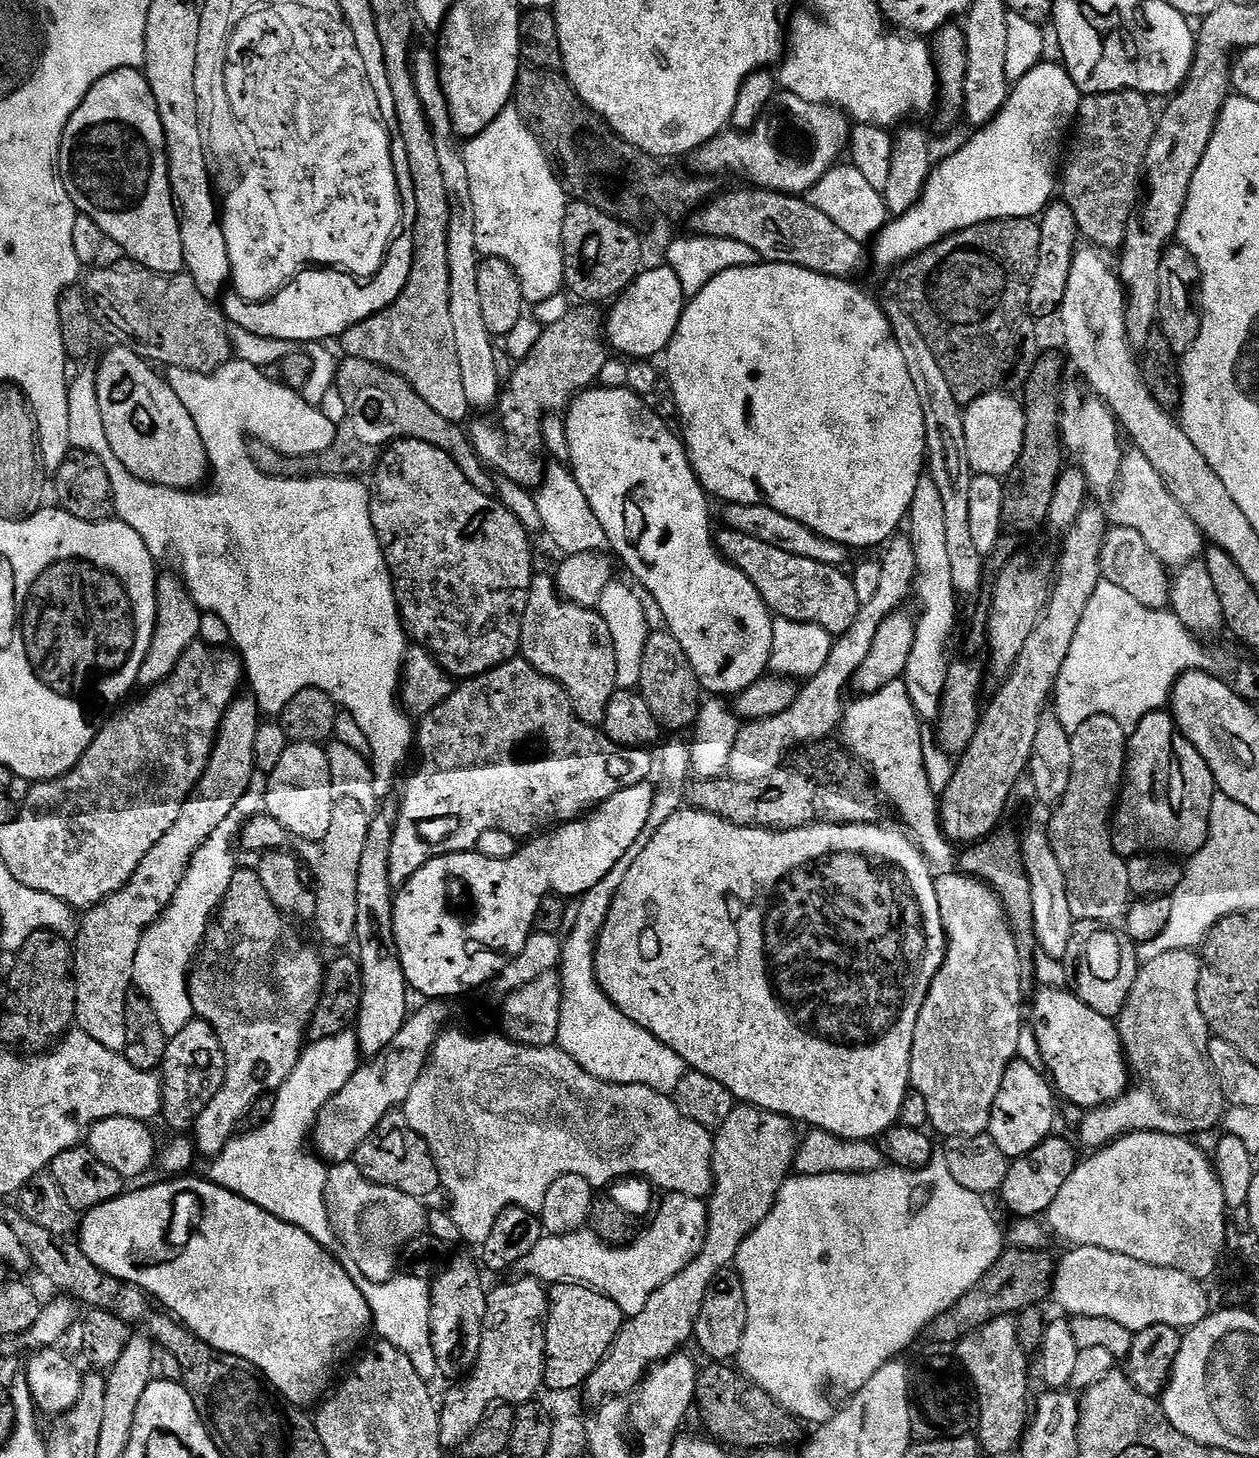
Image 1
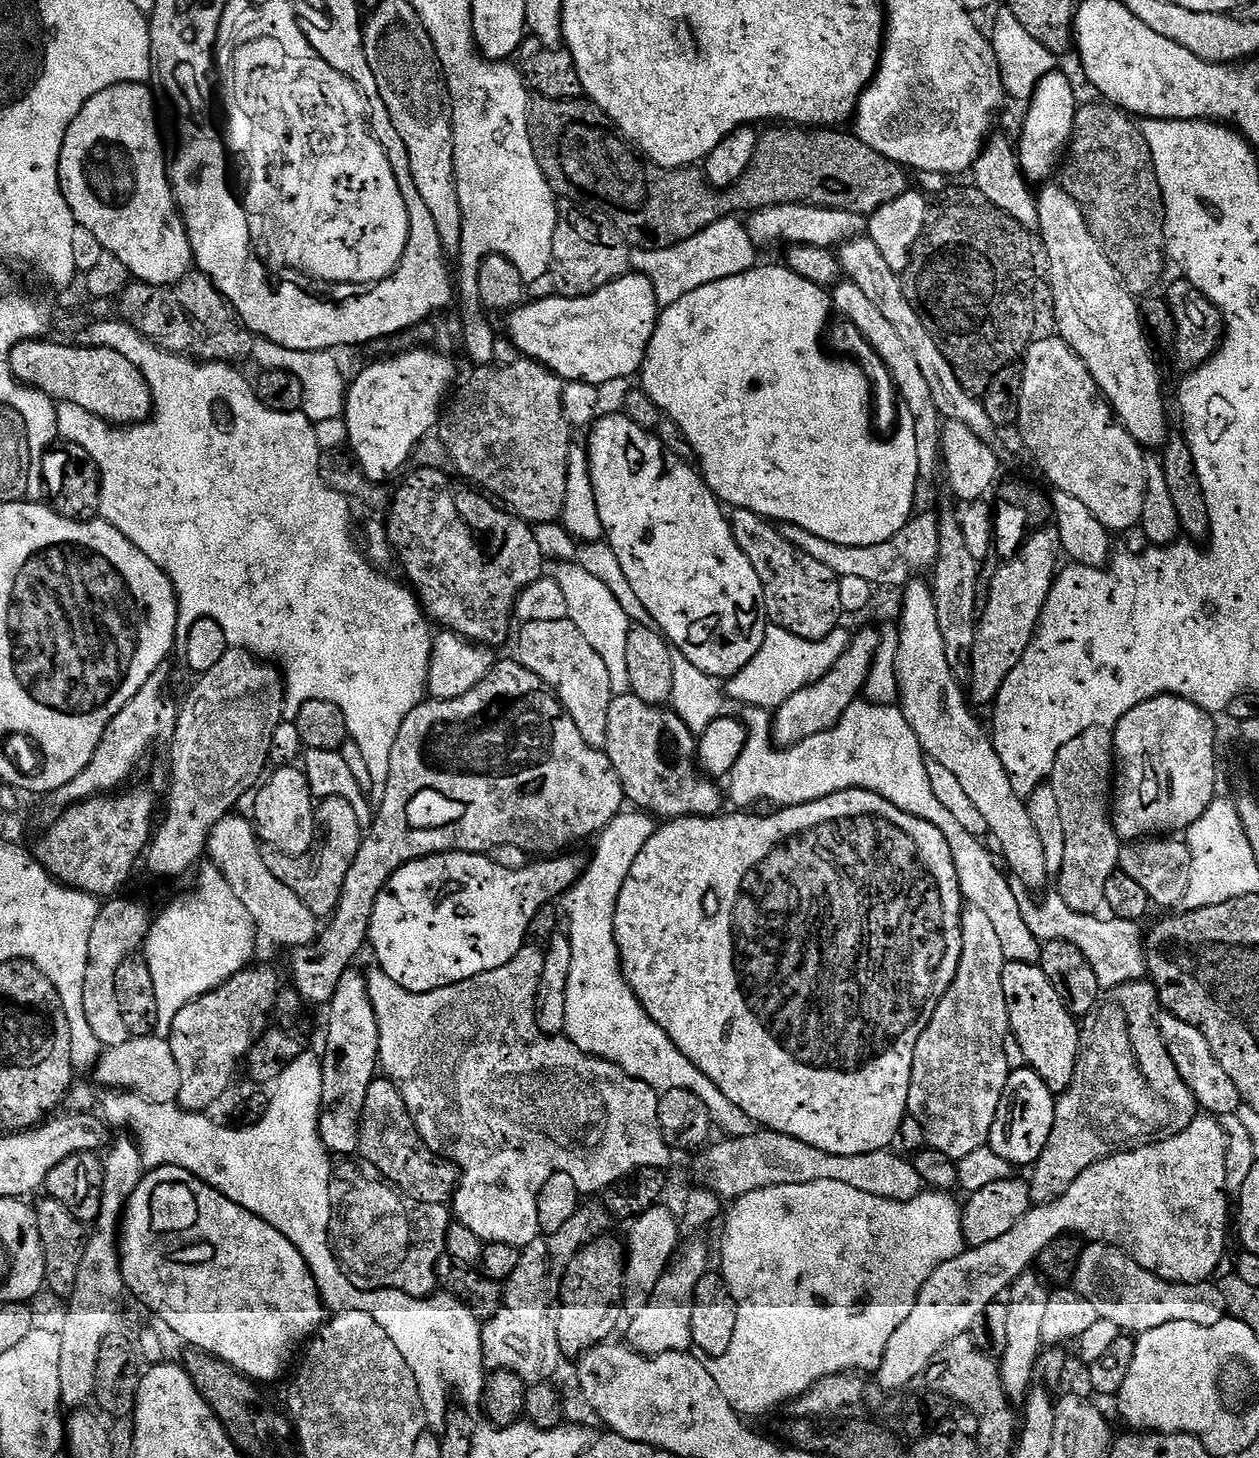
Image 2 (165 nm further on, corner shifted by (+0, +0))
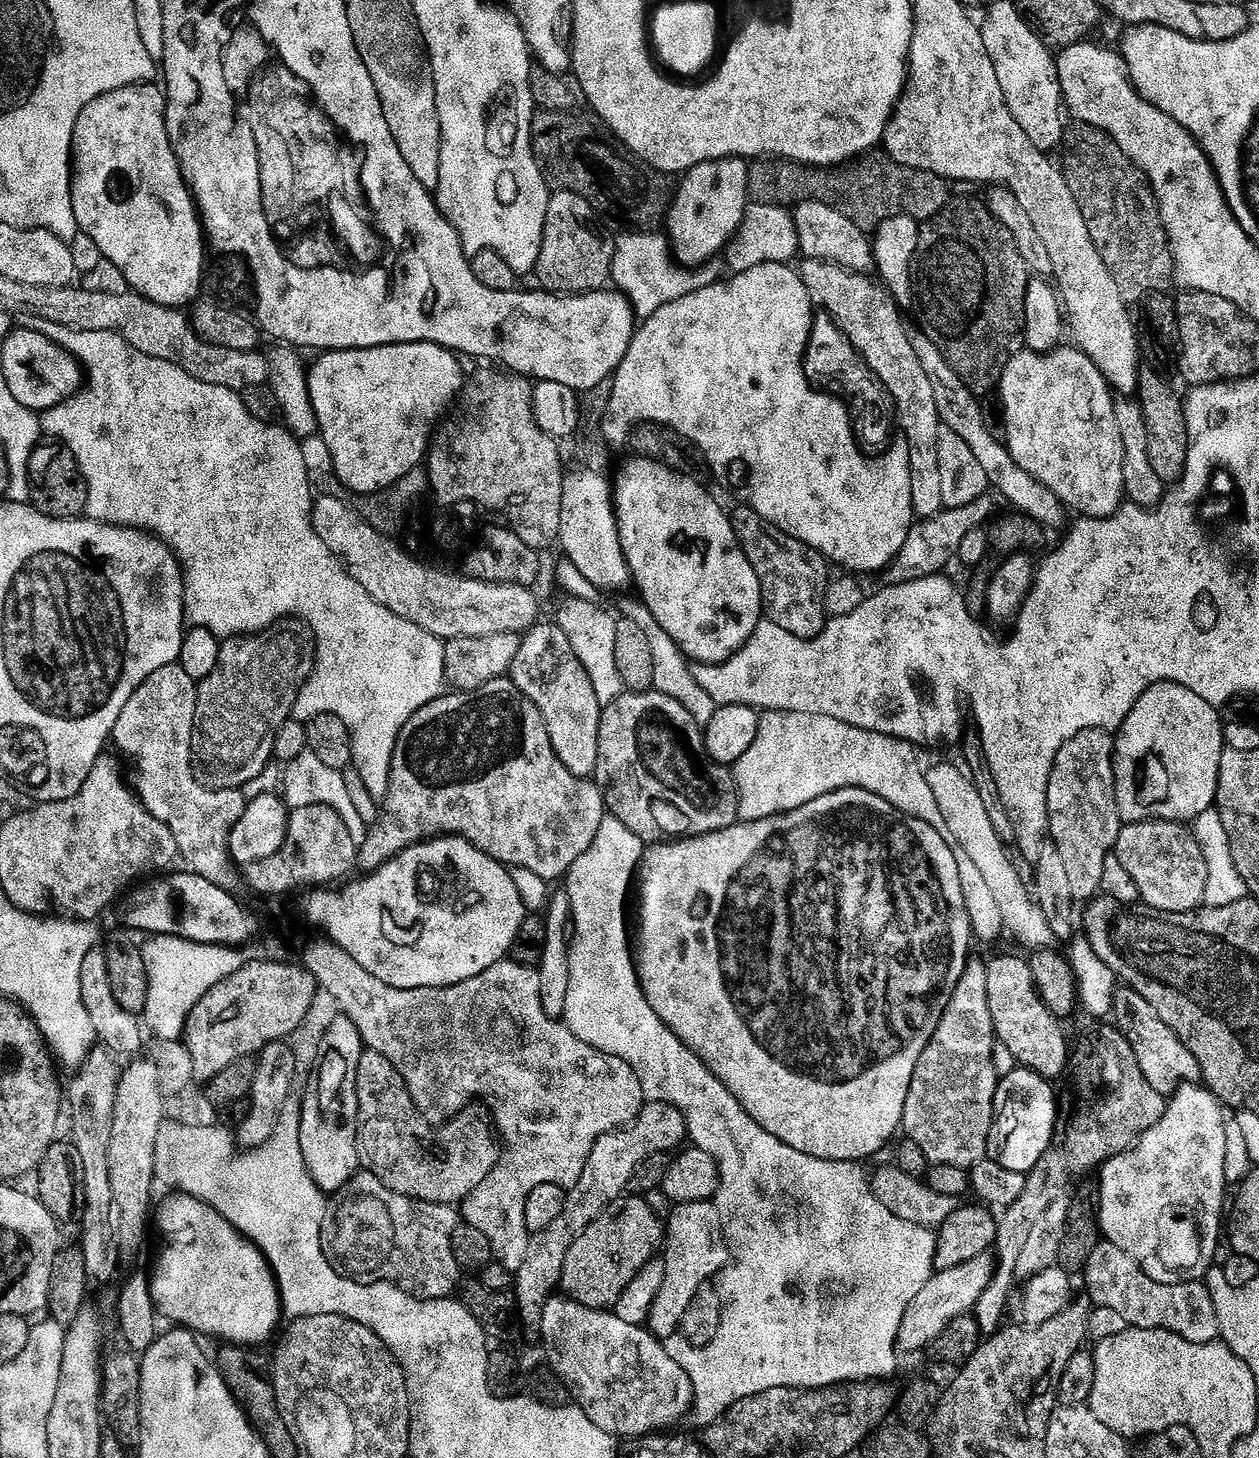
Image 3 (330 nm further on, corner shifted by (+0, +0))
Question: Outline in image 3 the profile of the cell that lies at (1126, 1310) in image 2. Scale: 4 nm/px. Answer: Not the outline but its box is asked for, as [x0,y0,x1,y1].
[1082,1242,1221,1344]

